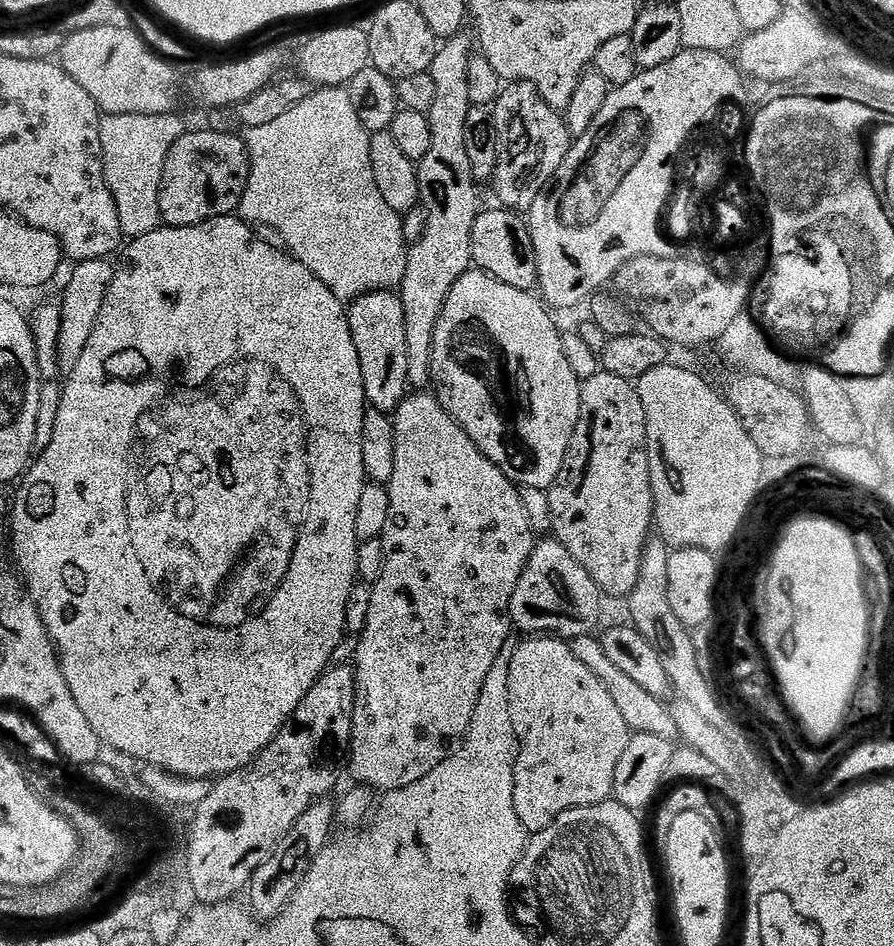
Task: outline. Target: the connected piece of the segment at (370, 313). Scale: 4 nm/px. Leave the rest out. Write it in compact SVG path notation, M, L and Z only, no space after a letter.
M385 290L383 292L369 292L366 296L360 296L357 300L351 301L347 305L348 321L350 322L350 334L354 338L354 350L358 350L358 362L362 366L362 382L364 383L364 399L375 411L395 413L396 408L404 400L404 397L409 395L410 385L408 375L406 374L406 310L402 310L402 302L399 295L395 291Z

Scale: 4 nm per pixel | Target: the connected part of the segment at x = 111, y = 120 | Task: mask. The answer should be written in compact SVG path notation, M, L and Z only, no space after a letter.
M179 113L166 115L103 115L99 124L104 177L118 208L121 233L129 239L161 227L160 190L166 158L178 138L187 132Z

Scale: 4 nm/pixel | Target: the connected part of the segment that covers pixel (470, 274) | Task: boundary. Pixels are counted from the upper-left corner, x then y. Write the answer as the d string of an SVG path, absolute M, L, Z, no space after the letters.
M470 270L454 282L454 290L450 290L450 298L446 298L446 306L442 306L442 318L438 318L438 326L434 330L434 346L432 347L432 378L434 381L434 394L442 402L442 406L470 434L470 442L506 474L512 483L520 488L549 489L558 478L558 470L562 470L564 459L568 453L570 442L574 438L574 430L578 426L580 417L580 386L581 380L570 370L570 362L566 358L566 350L562 350L564 341L561 329L556 329L552 321L553 313L546 307L545 301L539 295L526 290L514 290L514 286L506 286L506 282L498 282L489 272Z

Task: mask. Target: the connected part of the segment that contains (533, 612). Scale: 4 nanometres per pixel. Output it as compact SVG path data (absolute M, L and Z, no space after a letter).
M554 538L544 539L548 540L533 547L526 570L515 586L509 621L528 636L553 635L567 640L587 636L598 628L603 592L561 543Z

